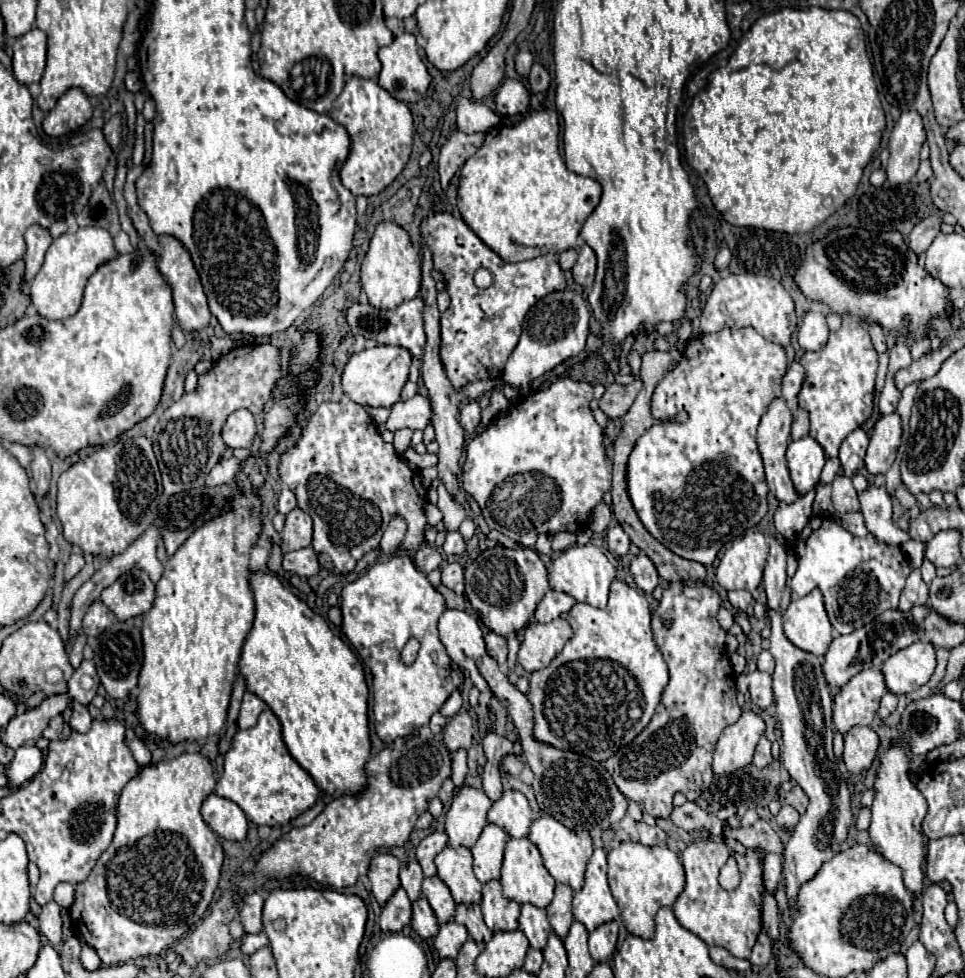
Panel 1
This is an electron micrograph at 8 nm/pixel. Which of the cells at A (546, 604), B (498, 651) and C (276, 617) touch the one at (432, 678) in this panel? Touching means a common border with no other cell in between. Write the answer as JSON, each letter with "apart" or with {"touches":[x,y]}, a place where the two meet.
{"A":"apart","B":"apart","C":{"touches":[354,650]}}

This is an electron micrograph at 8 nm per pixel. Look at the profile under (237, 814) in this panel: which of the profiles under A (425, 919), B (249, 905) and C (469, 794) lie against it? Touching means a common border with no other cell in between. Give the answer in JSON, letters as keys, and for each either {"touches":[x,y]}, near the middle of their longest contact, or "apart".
{"A":"apart","B":"apart","C":"apart"}

